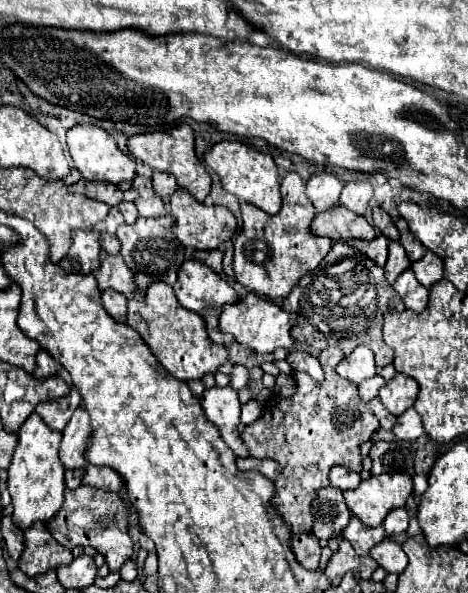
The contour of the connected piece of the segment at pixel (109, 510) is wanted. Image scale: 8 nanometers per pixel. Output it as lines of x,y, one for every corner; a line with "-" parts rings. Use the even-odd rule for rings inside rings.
81,485
77,489
65,491
63,509
59,511
59,517
55,517
55,521
47,523
47,529
51,531
53,539
67,549
73,549
77,545
81,547
91,545
95,551
105,555
105,563
113,573
117,573
121,565
133,555
133,541
129,539
127,533
129,525
127,519
129,519
129,509
117,493
103,491
91,485

